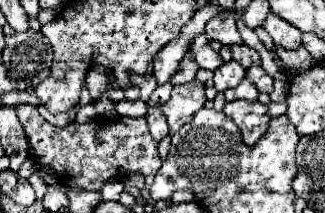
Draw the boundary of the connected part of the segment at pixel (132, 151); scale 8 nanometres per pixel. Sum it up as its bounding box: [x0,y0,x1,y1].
[16,105,162,191]

